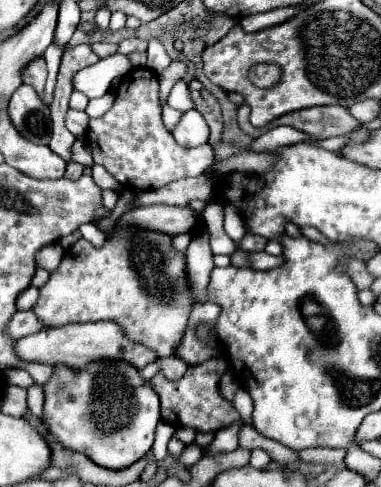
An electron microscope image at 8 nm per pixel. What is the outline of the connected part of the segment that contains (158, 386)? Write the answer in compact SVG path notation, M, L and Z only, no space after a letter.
M210 358L204 364L196 364L196 366L188 366L186 374L172 382L166 380L160 372L150 380L154 392L160 396L160 404L162 404L162 420L174 424L174 426L192 426L194 430L202 430L202 432L216 432L220 428L226 428L234 422L242 422L242 416L238 414L238 410L232 406L232 402L224 400L218 392L218 380L220 376L226 372L228 362L226 360L216 360Z

